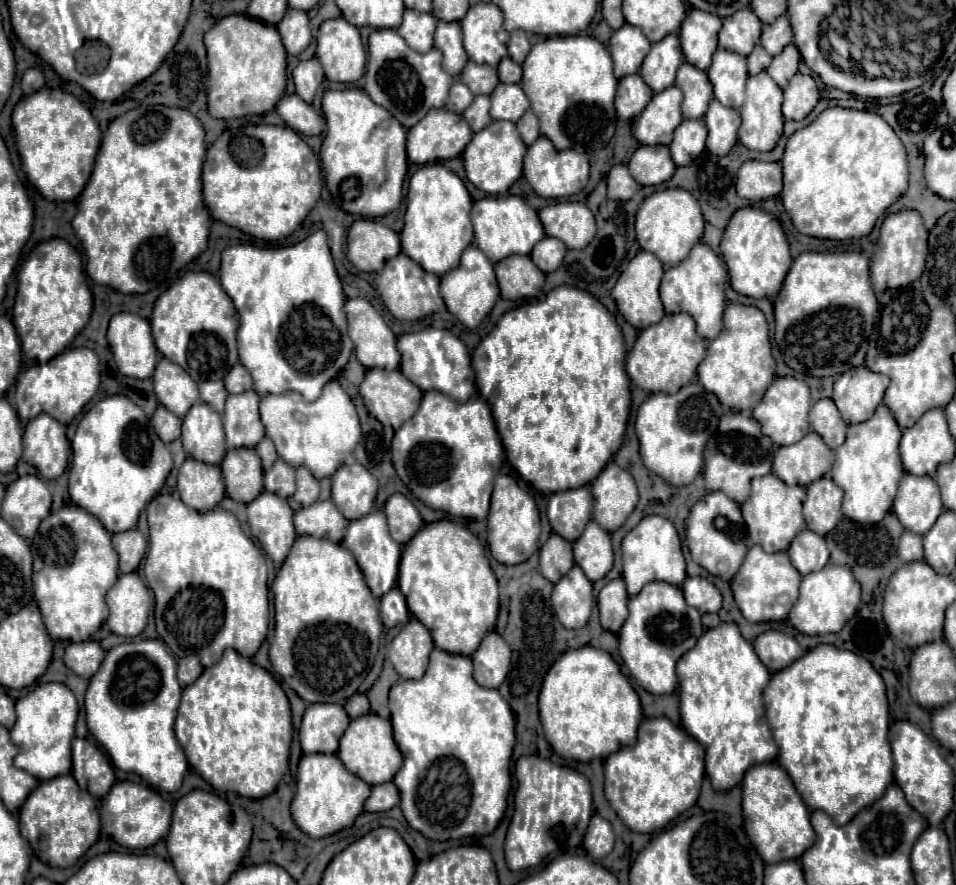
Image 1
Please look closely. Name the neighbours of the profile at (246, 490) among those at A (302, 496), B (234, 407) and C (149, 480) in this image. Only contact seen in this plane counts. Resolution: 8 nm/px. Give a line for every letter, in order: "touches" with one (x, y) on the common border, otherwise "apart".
A: apart
B: touches (240, 447)
C: apart

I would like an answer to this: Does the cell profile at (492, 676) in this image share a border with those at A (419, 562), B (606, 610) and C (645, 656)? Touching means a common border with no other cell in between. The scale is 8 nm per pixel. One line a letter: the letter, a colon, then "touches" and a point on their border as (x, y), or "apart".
A: touches (481, 641)
B: apart
C: apart

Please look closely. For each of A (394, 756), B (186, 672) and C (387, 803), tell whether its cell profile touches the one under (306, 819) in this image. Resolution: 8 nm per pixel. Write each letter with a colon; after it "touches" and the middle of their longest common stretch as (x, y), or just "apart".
A: touches (352, 772)
B: apart
C: touches (367, 797)

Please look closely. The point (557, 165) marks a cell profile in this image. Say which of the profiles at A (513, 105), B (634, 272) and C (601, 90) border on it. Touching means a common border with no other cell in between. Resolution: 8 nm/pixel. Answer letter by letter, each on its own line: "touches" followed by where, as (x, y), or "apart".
A: apart
B: apart
C: touches (562, 149)

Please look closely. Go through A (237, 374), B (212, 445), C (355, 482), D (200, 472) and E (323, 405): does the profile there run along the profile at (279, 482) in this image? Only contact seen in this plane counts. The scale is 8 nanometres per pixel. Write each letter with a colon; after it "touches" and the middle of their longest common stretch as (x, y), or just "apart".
A: apart
B: apart
C: apart
D: apart
E: touches (287, 462)

